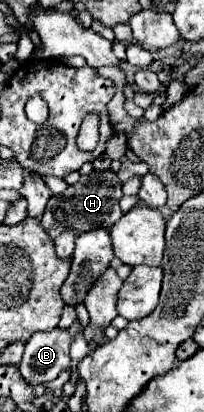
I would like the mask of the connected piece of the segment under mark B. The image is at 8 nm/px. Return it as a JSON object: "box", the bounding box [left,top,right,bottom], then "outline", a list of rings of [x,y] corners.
{"box":[19,321,79,385],"outline":[[[79,321],[69,329],[53,329],[49,333],[33,333],[25,343],[19,371],[27,385],[41,385],[55,379],[63,369],[69,367],[69,345],[71,337],[79,331]]]}

